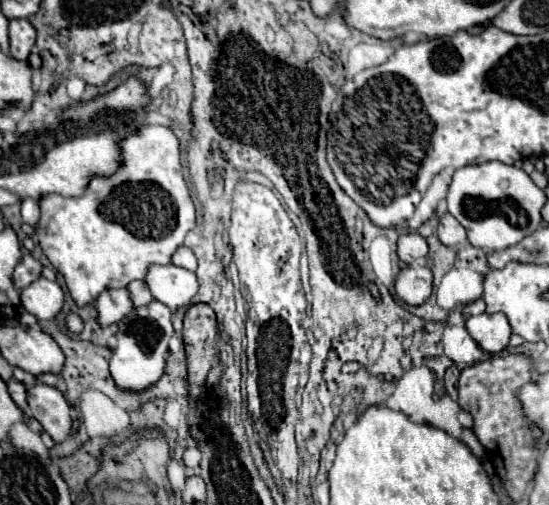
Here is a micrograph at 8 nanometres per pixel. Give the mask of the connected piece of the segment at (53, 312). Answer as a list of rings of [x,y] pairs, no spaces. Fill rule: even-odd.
[[[46,277],[36,279],[26,289],[20,291],[22,307],[32,313],[36,319],[54,319],[64,303],[64,293],[56,281],[48,281]]]

